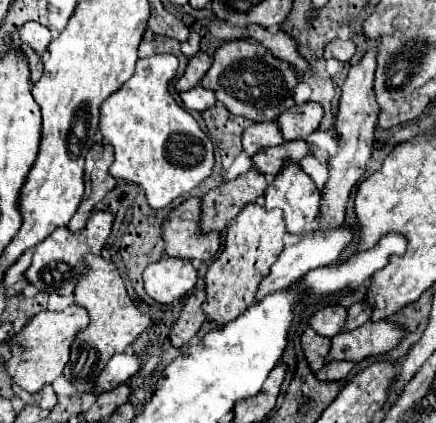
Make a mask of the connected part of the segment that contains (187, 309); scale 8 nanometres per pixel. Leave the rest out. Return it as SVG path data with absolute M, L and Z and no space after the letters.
M194 291L186 299L178 319L174 321L174 325L170 329L170 343L176 349L184 349L190 343L190 339L198 333L200 325L204 323L204 319L206 319L204 311L202 311L204 299L206 299L204 291Z

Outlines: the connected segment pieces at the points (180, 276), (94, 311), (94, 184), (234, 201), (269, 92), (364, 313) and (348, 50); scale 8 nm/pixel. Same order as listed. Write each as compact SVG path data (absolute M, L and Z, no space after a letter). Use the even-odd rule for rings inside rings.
M162 257L144 271L144 289L158 303L172 303L196 285L196 269L188 259Z
M86 255L84 257L84 273L80 275L76 289L74 289L74 303L88 311L88 327L78 331L70 349L70 361L64 367L64 377L76 385L80 393L90 393L94 379L104 369L106 361L116 355L124 353L124 349L150 325L150 317L140 313L138 307L126 293L124 281L118 273L114 261L104 261L100 255Z
M102 143L92 145L92 149L88 151L86 169L84 169L84 187L86 187L84 197L82 197L82 203L80 203L78 211L74 213L72 221L68 223L68 229L72 233L80 231L86 225L94 205L98 201L102 201L102 197L116 187L116 179L108 173L112 161L114 161L112 149L108 149Z
M250 169L244 175L238 175L232 181L222 183L220 187L208 191L202 197L202 213L200 213L200 233L224 231L226 221L232 219L242 205L256 201L264 195L268 181L262 173Z
M236 39L216 49L214 63L202 77L200 85L180 93L180 99L186 105L186 109L194 109L200 113L212 107L218 99L234 115L240 115L258 123L270 123L270 121L276 121L280 113L294 107L290 93L296 83L298 83L296 73L284 69L276 57L266 53L264 45L250 43L246 39ZM208 89L212 89L216 97Z
M362 301L360 303L354 303L354 305L348 307L348 319L344 323L344 331L352 331L352 329L364 325L368 319L370 319L368 305L362 303Z
M332 39L326 47L324 47L324 57L330 59L338 59L338 61L348 61L354 55L354 41L342 41L342 39Z

